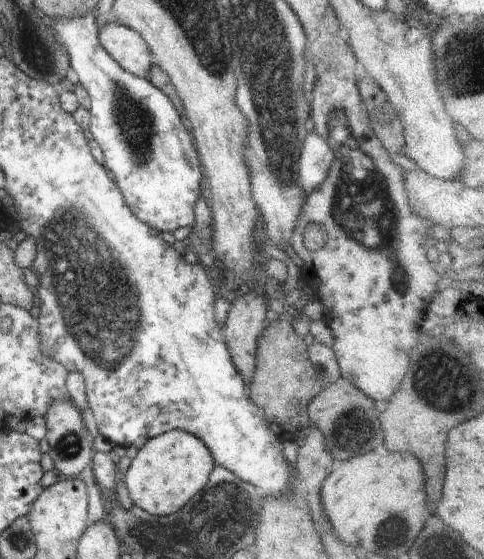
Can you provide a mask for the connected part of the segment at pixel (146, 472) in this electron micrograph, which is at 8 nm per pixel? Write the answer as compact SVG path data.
M170 430L149 438L122 478L134 505L151 515L166 516L176 514L196 492L202 492L212 470L214 459L202 440L184 430Z

